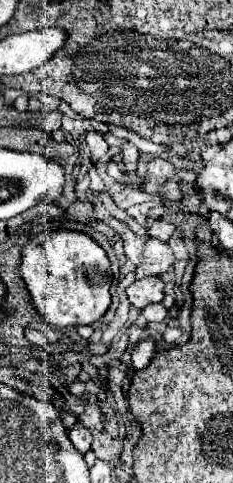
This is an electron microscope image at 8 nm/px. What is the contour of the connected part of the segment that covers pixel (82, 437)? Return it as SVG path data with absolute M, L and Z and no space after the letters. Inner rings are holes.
M77 422L77 424L69 430L69 438L71 438L73 446L75 446L81 454L87 454L87 450L91 448L91 440L93 440L91 430L85 428L81 422Z

